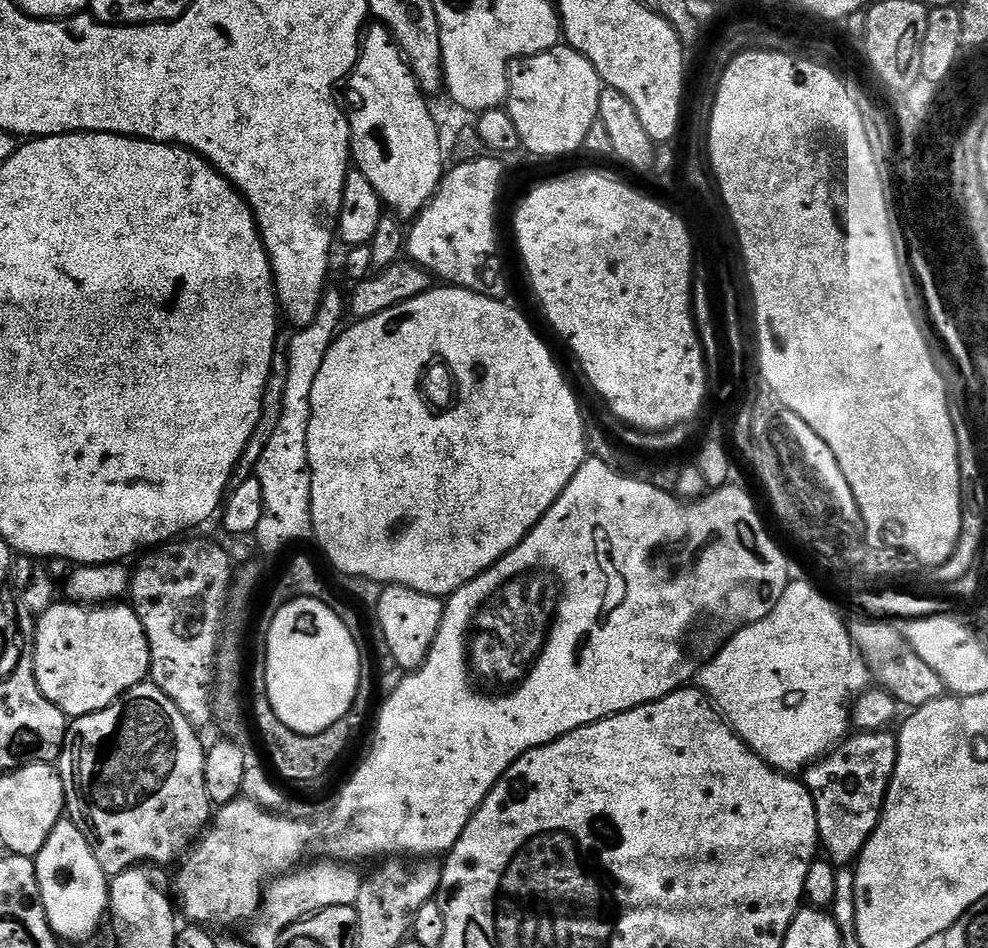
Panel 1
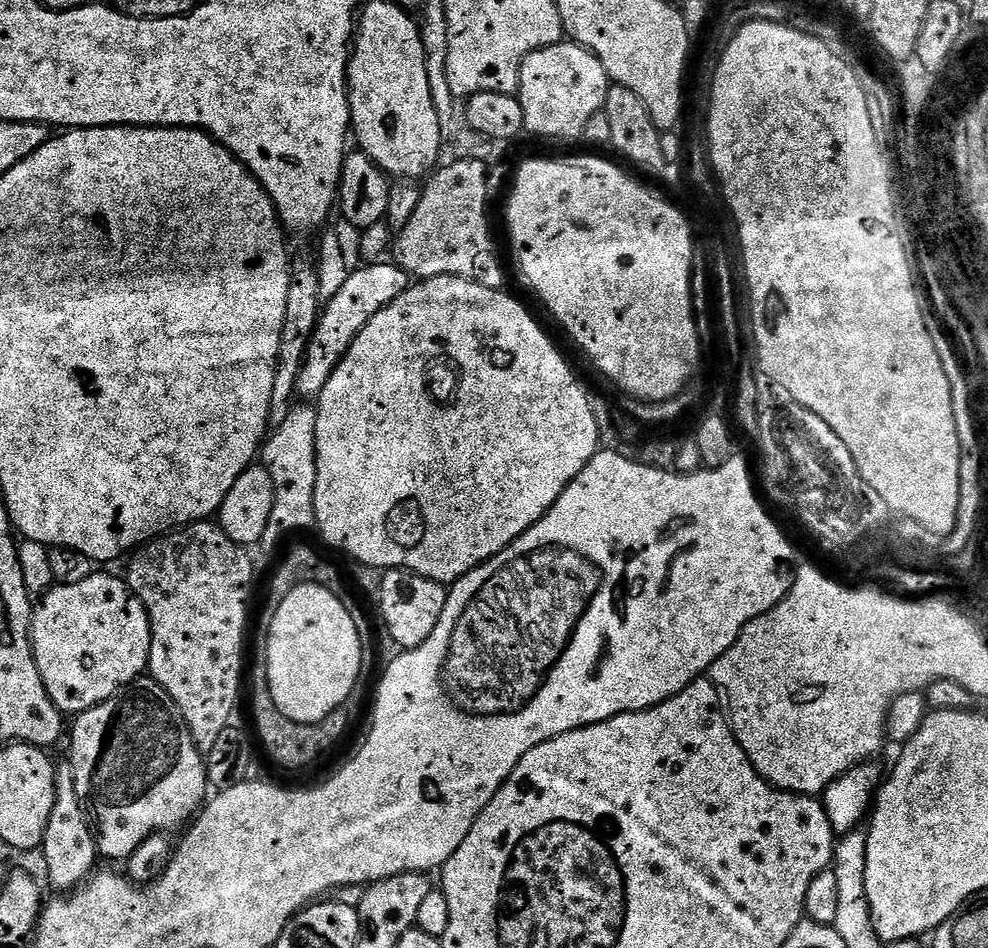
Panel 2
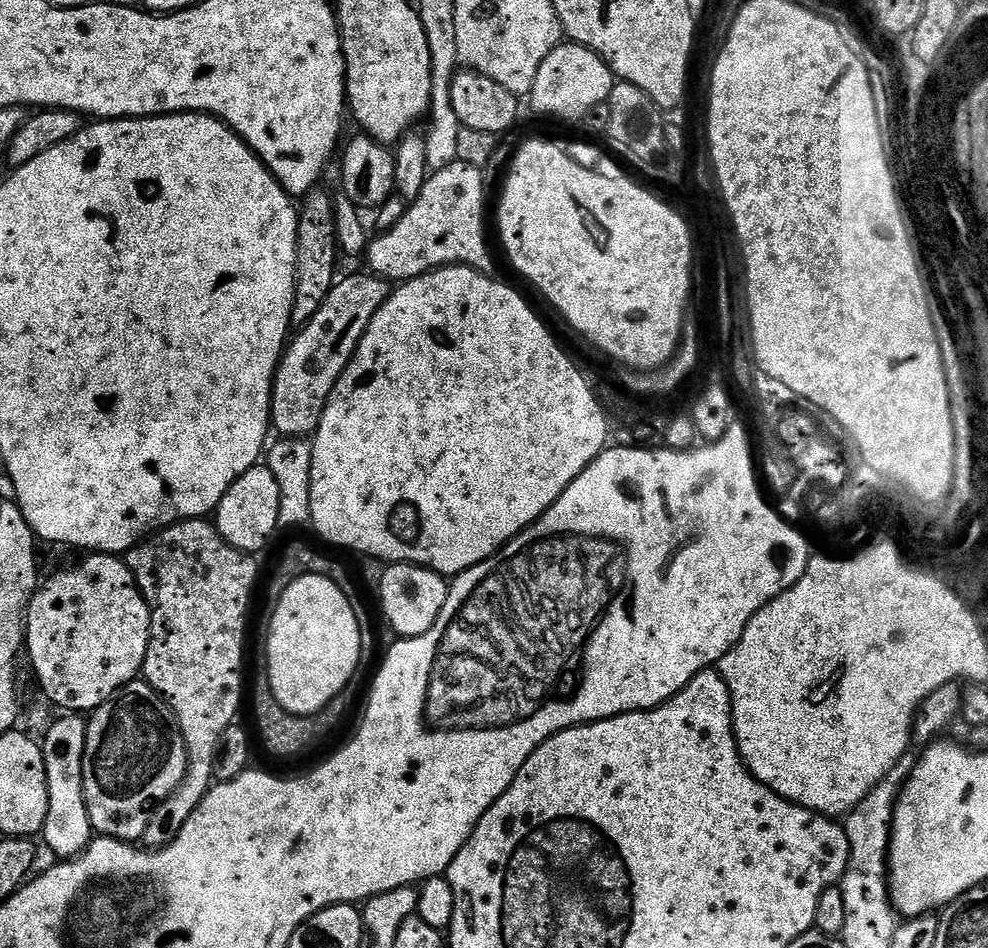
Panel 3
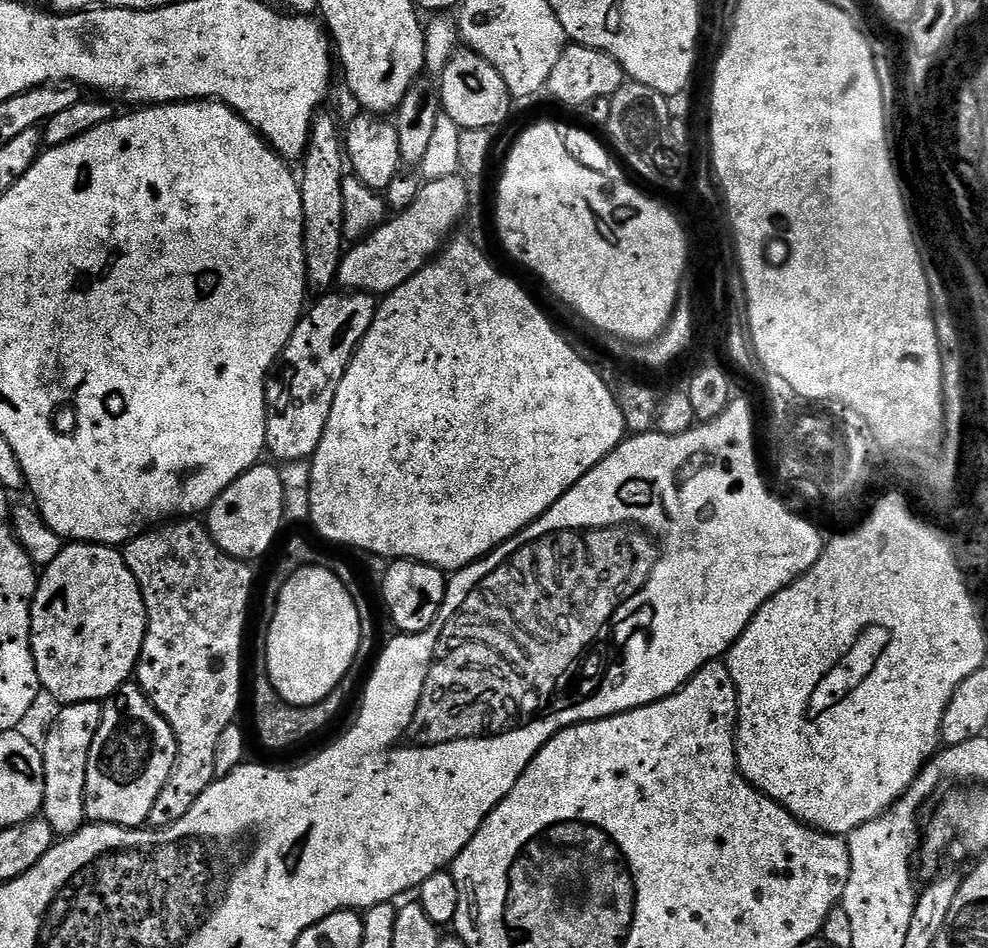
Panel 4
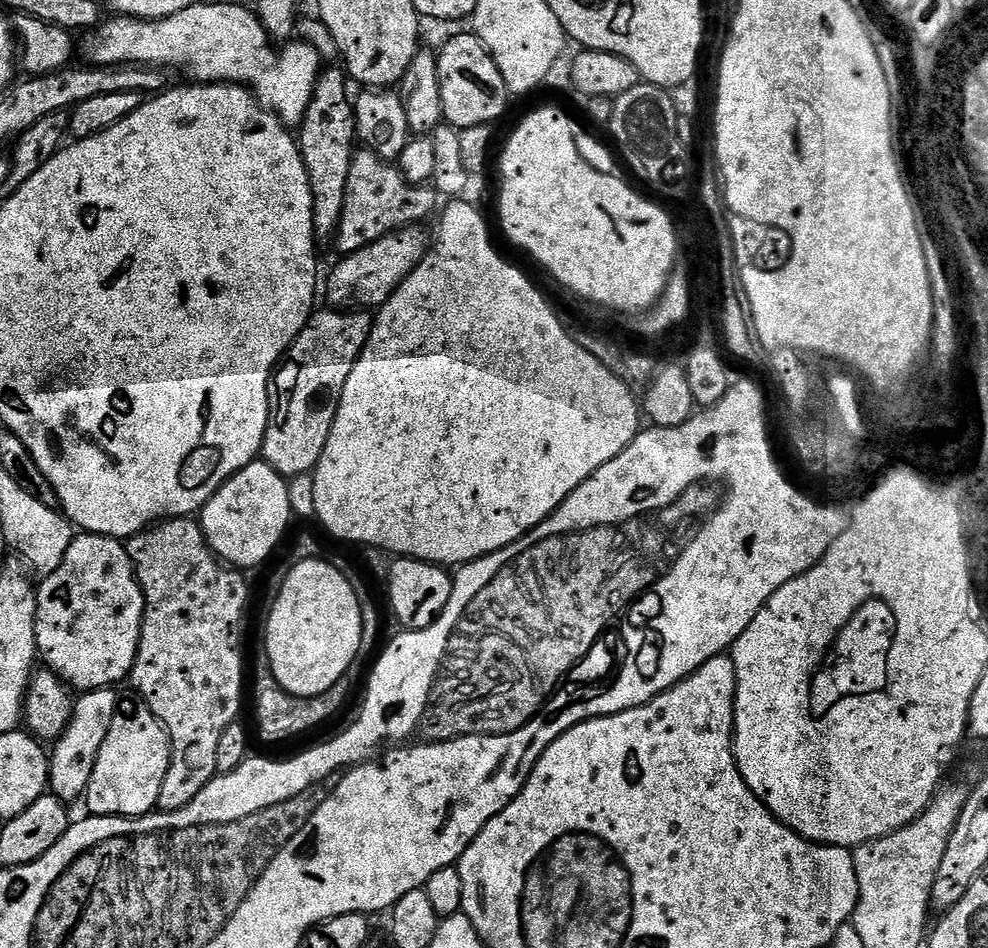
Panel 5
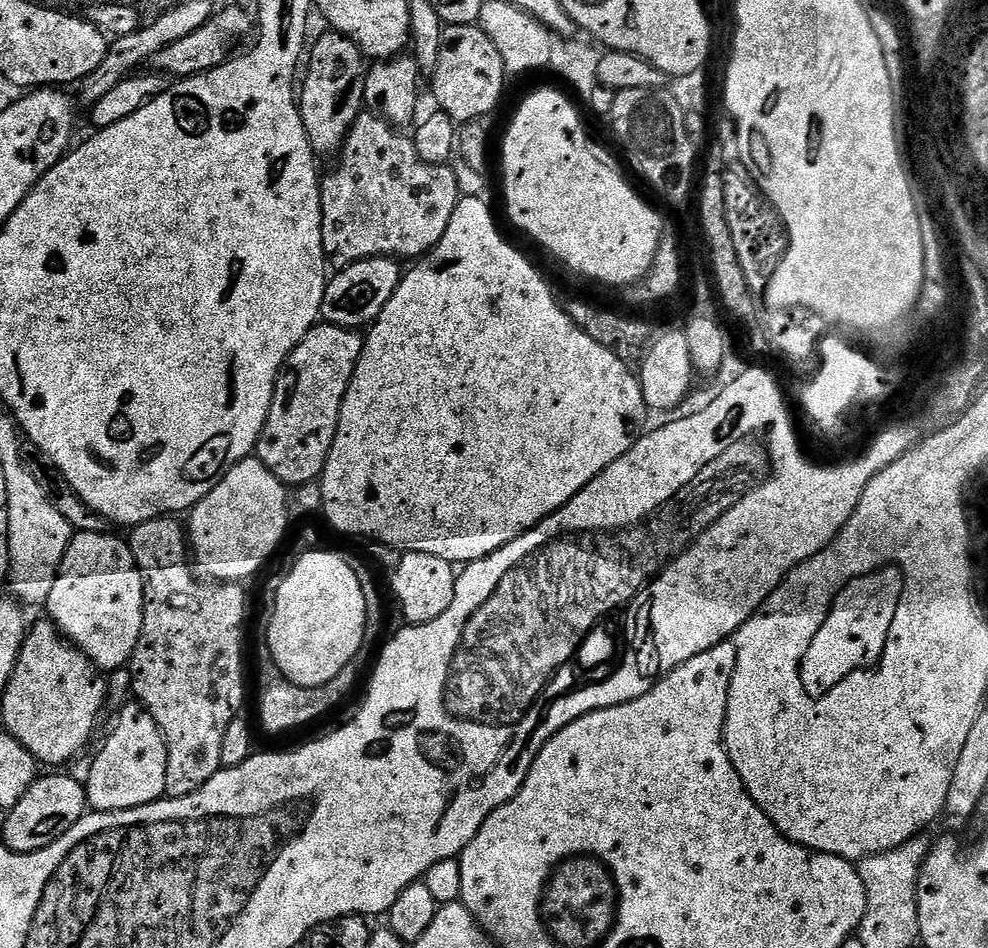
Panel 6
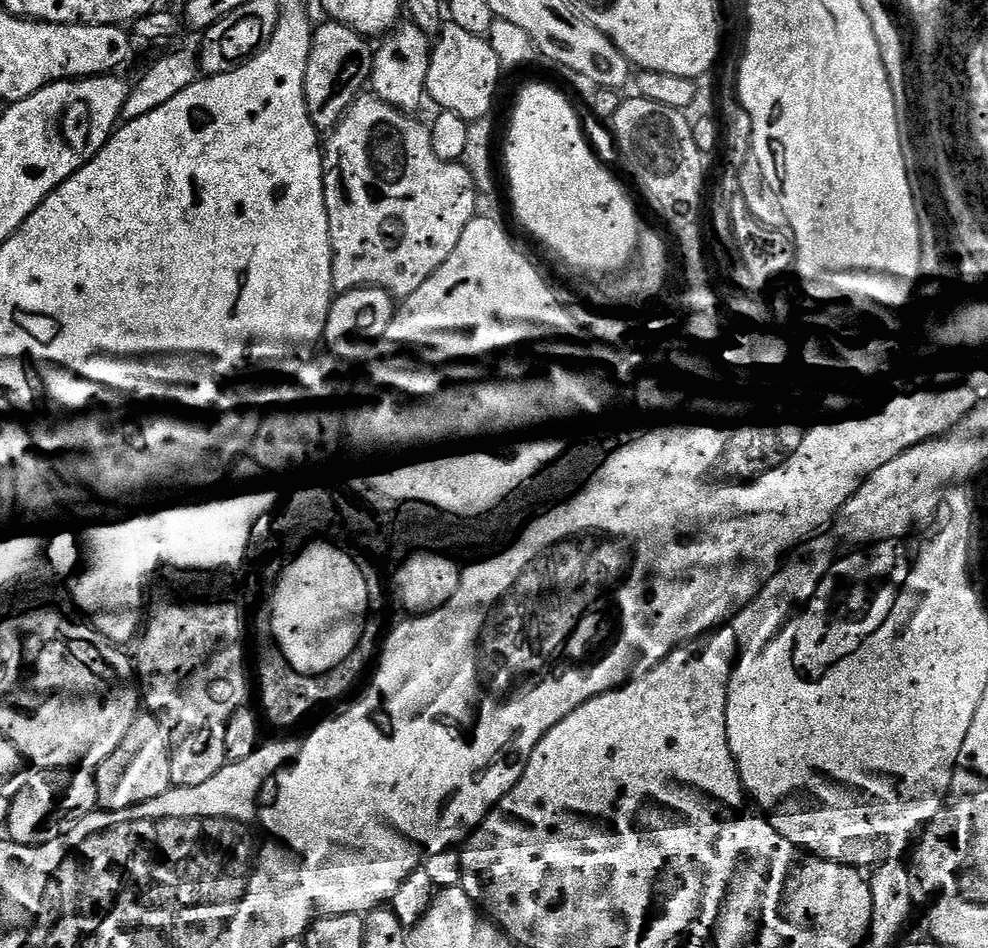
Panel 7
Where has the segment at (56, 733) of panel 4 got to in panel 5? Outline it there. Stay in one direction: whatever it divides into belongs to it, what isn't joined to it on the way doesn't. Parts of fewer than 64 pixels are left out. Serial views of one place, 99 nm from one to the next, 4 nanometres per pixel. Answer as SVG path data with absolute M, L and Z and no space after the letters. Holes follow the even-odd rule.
M115 687L99 688L75 697L72 720L50 748L48 782L51 795L65 802L73 802L87 793L98 750L102 750L102 742L106 742L106 734L110 734L110 722L114 722L114 714L121 701L116 691Z

